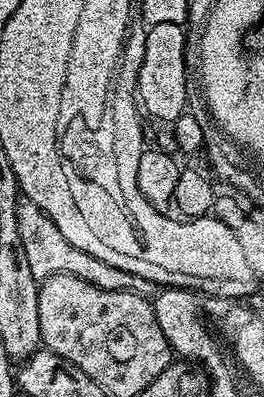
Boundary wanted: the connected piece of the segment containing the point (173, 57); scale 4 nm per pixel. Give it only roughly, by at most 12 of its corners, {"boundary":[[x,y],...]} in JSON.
{"boundary":[[148,26],[137,97],[172,124],[190,100],[185,33]]}

